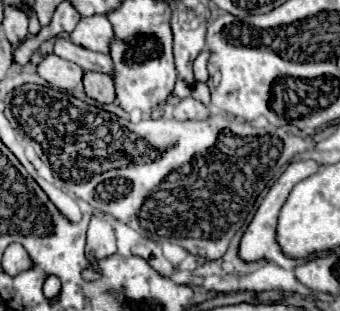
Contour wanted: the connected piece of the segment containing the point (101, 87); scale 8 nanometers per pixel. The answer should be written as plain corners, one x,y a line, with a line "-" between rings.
84,72
82,84
84,84
86,96
90,96
96,102
112,104
116,98
112,76
104,76
102,72

